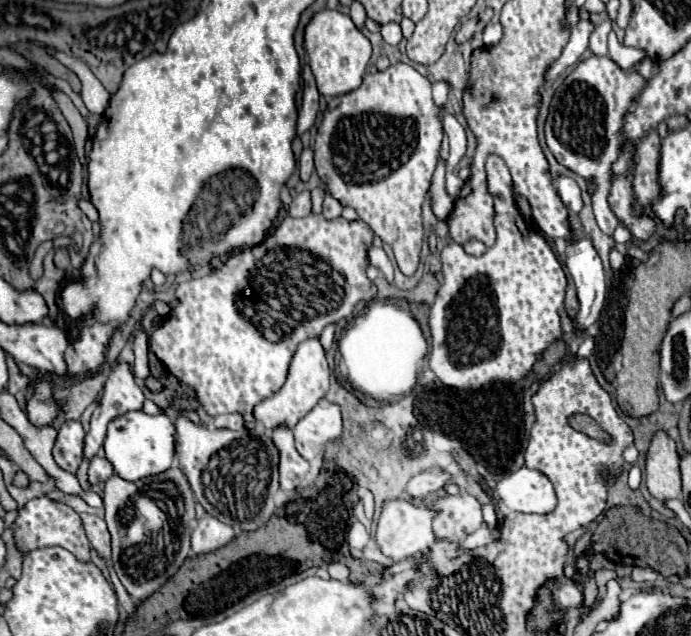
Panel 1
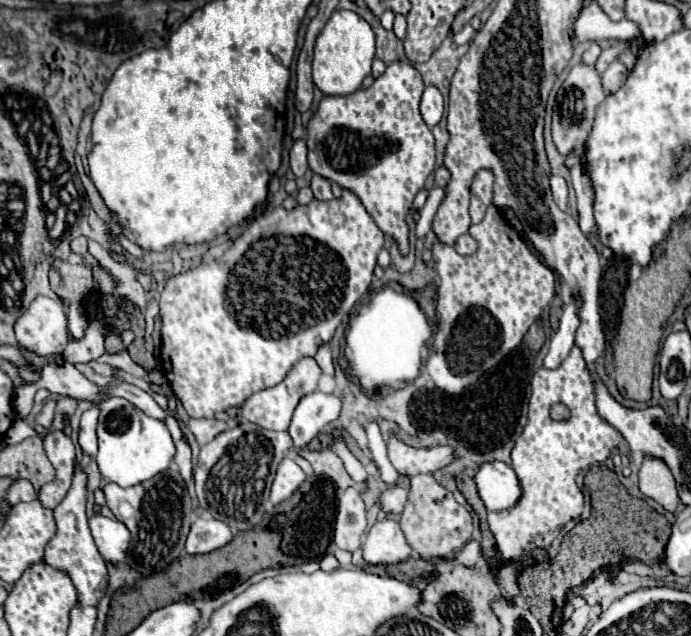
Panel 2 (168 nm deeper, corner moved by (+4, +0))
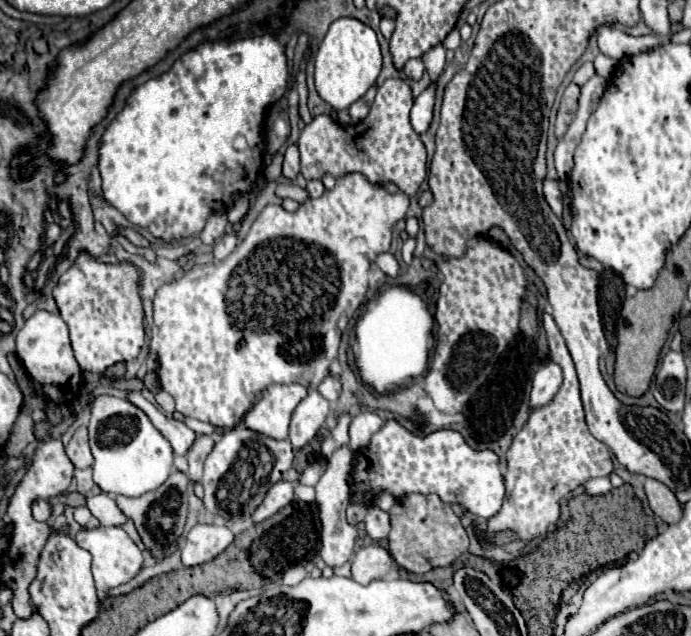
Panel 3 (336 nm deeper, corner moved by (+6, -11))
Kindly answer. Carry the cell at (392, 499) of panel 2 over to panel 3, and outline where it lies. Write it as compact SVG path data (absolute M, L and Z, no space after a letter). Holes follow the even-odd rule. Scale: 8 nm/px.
M371 506L365 516L365 532L371 536L371 540L381 542L389 534L389 514L379 510L377 506Z

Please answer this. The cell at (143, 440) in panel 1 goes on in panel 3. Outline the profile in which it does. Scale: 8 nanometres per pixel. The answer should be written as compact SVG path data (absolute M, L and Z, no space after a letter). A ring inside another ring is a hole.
M97 396L91 404L89 446L93 452L93 480L107 494L141 496L159 488L171 474L173 448L165 436L151 424L147 414L115 396Z

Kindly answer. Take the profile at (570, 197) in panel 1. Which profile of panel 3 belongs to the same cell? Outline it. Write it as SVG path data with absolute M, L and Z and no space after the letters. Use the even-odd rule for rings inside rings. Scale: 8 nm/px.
M545 178L543 194L545 194L545 200L551 206L551 210L561 218L561 214L563 214L563 196L561 196L561 190L559 190L559 180Z

